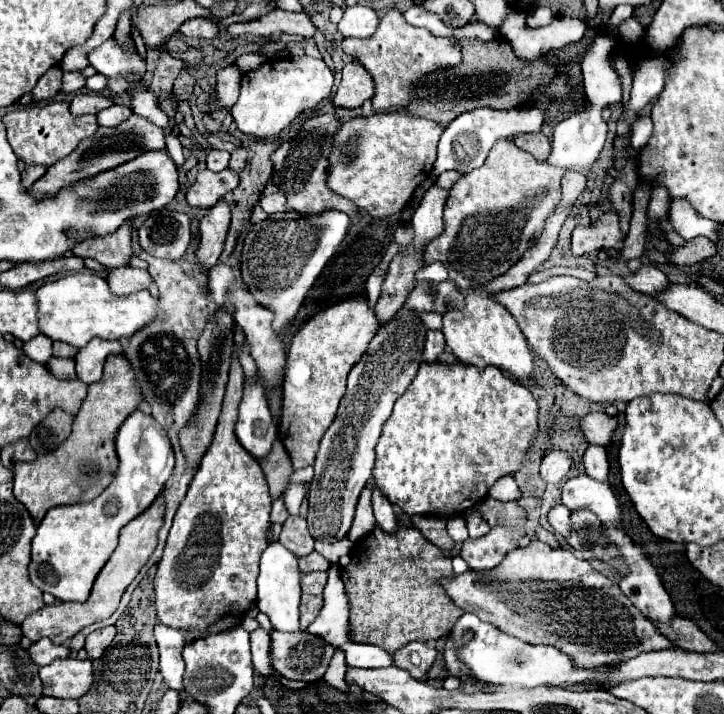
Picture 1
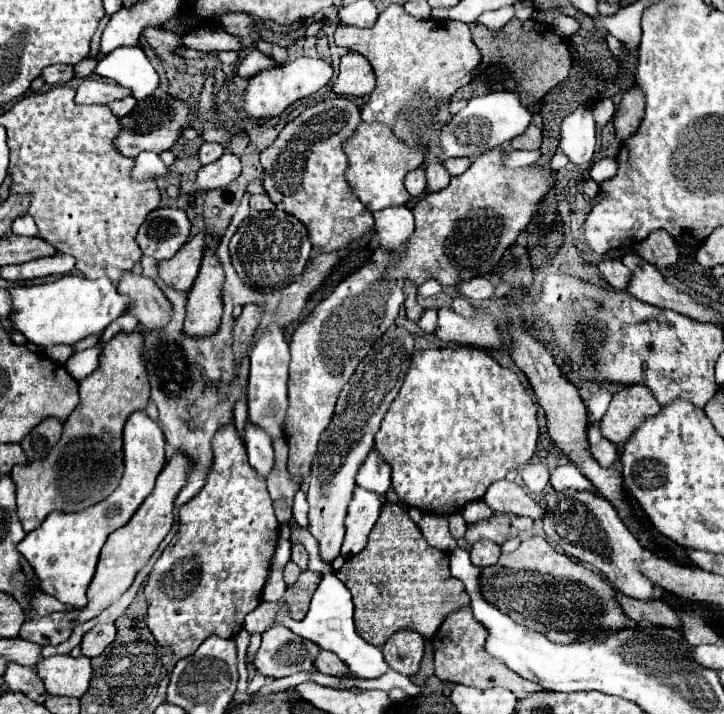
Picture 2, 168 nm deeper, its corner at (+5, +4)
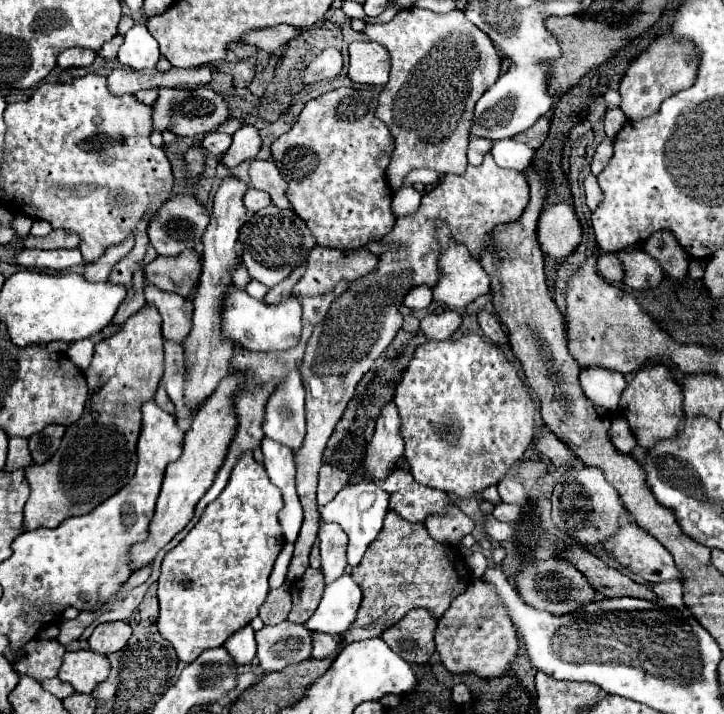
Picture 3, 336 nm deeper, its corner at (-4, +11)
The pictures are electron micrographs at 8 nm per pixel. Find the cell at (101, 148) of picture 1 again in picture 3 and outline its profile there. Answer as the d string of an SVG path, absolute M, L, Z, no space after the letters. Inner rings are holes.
M161 87L159 97L151 109L153 109L153 131L159 131L159 133L171 131L179 137L195 137L201 133L211 133L229 115L229 109L227 109L223 97L205 87L197 87L197 89Z

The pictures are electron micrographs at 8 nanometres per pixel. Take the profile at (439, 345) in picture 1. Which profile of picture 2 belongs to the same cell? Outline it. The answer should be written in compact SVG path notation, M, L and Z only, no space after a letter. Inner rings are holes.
M428 308L426 310L426 314L422 316L422 320L418 322L418 326L424 330L424 332L434 332L434 328L436 328L436 308Z

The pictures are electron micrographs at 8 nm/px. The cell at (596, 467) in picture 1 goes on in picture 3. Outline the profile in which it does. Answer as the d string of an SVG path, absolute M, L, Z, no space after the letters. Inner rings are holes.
M615 417L611 421L611 427L609 427L609 439L613 443L613 447L621 453L631 453L631 449L637 445L635 443L635 437L625 421L625 417Z

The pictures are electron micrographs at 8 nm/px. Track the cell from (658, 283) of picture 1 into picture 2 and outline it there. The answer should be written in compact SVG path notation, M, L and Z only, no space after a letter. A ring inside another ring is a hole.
M604 258L600 264L598 264L598 270L602 274L602 278L612 286L612 288L618 288L618 290L624 290L630 282L630 272L628 268L620 262L620 260L612 260L612 258Z

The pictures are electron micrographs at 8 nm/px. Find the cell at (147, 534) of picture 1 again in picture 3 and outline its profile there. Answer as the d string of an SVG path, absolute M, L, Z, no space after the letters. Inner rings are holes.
M225 377L215 389L215 393L193 415L191 427L185 433L181 457L167 465L155 513L149 523L149 535L145 541L133 543L129 547L131 571L139 571L151 565L155 555L193 519L193 509L197 501L203 497L205 489L209 489L209 485L213 483L213 477L221 467L221 457L225 457L225 449L233 439L233 409L229 409L229 393L235 393L237 385L241 385L241 377L233 377L233 381Z

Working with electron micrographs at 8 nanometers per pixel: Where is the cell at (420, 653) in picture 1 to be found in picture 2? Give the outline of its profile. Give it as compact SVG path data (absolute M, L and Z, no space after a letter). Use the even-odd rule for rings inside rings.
M398 630L384 642L382 652L392 670L412 676L424 656L424 638L414 630Z

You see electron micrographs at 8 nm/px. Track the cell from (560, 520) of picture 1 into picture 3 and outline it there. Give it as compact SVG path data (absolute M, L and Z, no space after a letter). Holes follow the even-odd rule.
M505 477L497 483L499 497L503 503L525 505L527 503L527 489L517 481L517 477Z

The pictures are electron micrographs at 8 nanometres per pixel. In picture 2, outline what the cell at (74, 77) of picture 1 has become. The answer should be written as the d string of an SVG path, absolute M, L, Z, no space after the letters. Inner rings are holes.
M84 58L80 64L74 66L74 68L76 68L76 76L78 76L78 78L88 78L88 76L94 72L96 64L98 64L96 58Z

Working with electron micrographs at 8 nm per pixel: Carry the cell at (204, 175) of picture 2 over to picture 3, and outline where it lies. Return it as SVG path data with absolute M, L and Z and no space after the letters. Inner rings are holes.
M243 125L239 131L235 131L233 143L227 149L227 153L221 157L221 163L229 169L237 167L239 163L253 159L259 153L259 147L261 147L261 137L257 129L251 125Z

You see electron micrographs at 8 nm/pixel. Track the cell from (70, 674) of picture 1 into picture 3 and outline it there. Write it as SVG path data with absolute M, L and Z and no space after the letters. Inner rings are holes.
M87 649L87 651L67 651L67 653L63 655L63 665L61 665L57 677L59 677L61 681L73 685L73 689L75 689L77 693L91 693L97 683L101 683L101 681L107 679L109 669L111 669L111 667L109 667L109 659L107 659L105 655L99 655L99 653L91 651L91 649Z

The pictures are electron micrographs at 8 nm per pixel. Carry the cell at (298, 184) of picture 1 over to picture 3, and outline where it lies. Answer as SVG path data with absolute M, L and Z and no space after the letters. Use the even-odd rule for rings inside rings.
M367 85L361 87L341 87L329 91L313 101L309 101L301 115L297 117L291 131L281 135L271 145L273 163L277 165L281 177L287 181L287 199L293 211L303 217L309 225L309 231L321 247L331 249L359 249L369 241L379 241L387 235L395 217L391 213L393 191L385 179L385 169L389 165L387 157L381 157L383 151L393 147L393 137L385 123L373 115L373 97Z

